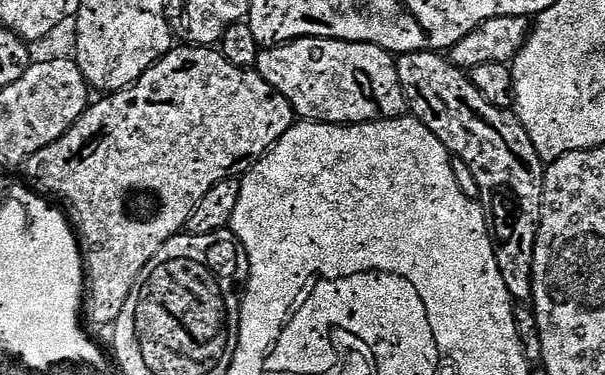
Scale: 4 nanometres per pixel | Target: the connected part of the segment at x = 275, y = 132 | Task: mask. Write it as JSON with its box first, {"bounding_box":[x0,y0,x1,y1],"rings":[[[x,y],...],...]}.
{"bounding_box":[25,46,293,268],"rings":[[[180,46],[161,57],[145,75],[130,88],[114,94],[104,95],[99,101],[92,103],[87,111],[82,112],[73,127],[66,132],[60,140],[55,140],[49,146],[45,146],[39,152],[27,157],[25,167],[29,175],[35,179],[34,187],[50,194],[52,197],[60,196],[63,199],[62,207],[71,211],[69,217],[77,236],[87,236],[91,244],[107,244],[107,240],[123,240],[123,252],[127,252],[127,260],[135,260],[135,268],[144,268],[161,250],[165,242],[180,235],[184,231],[190,214],[201,202],[206,192],[223,181],[242,177],[243,173],[251,167],[252,163],[260,156],[266,156],[275,143],[288,132],[293,123],[293,113],[286,100],[275,95],[264,80],[258,75],[245,76],[244,69],[235,68],[227,63],[222,56],[206,47]]]}

